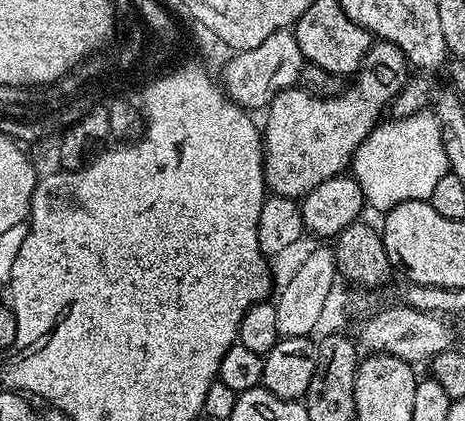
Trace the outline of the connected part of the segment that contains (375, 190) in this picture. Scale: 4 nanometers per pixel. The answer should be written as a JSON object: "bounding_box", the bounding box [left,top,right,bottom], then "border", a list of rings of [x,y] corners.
{"bounding_box":[349,112,445,211],"border":[[[422,112],[384,120],[363,140],[361,147],[357,147],[349,169],[361,187],[364,202],[370,208],[372,205],[378,211],[386,211],[397,207],[402,201],[428,200],[429,178],[440,177],[445,172],[445,158],[438,128],[431,126],[430,129],[427,117],[428,114]]]}

